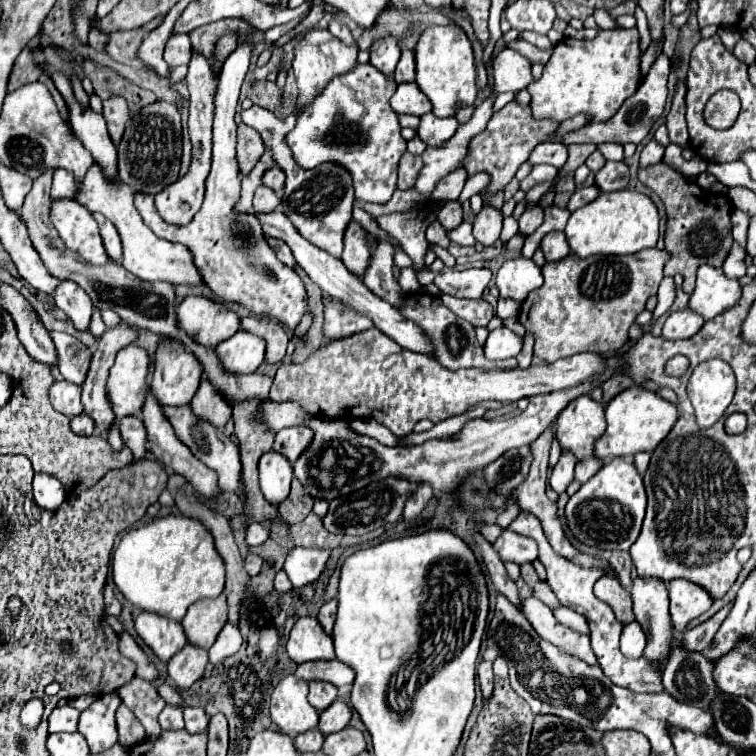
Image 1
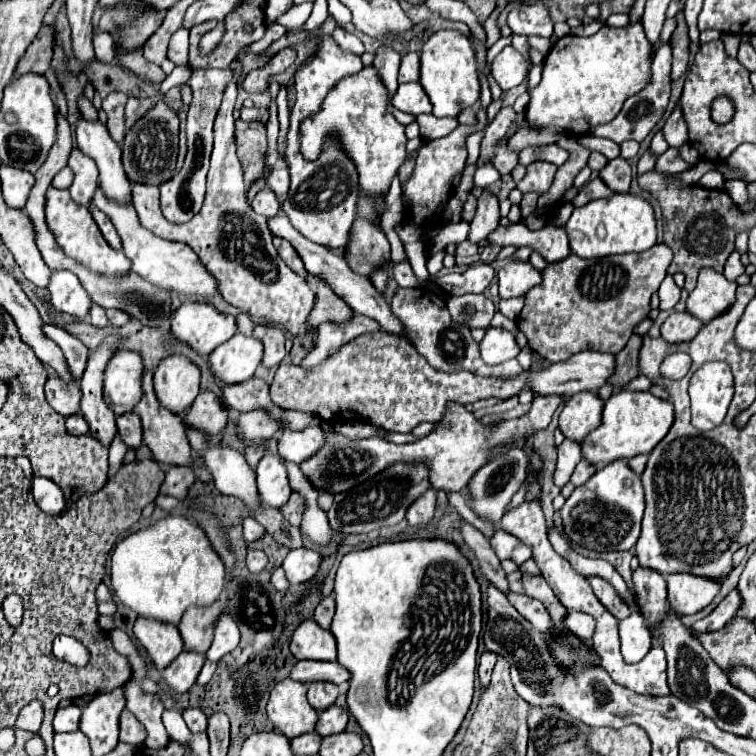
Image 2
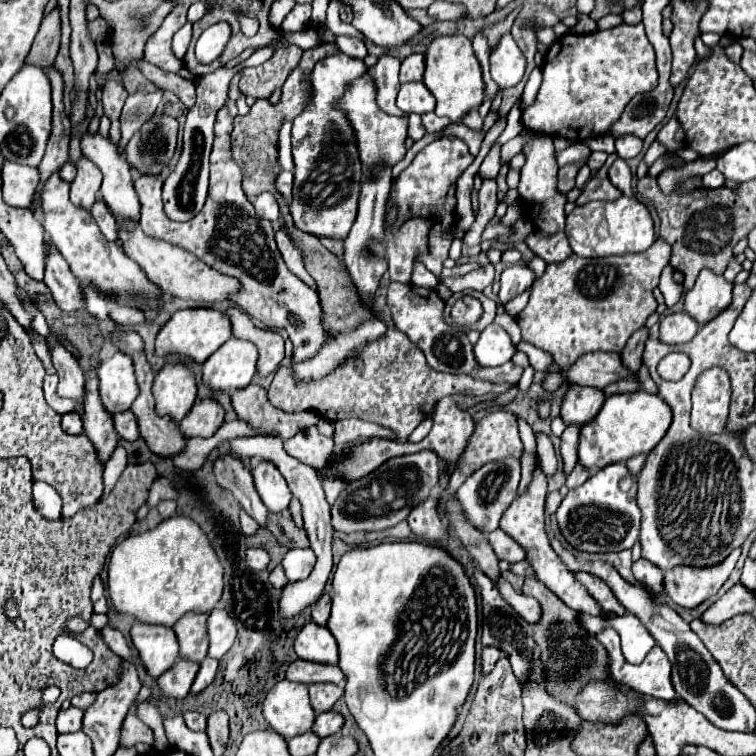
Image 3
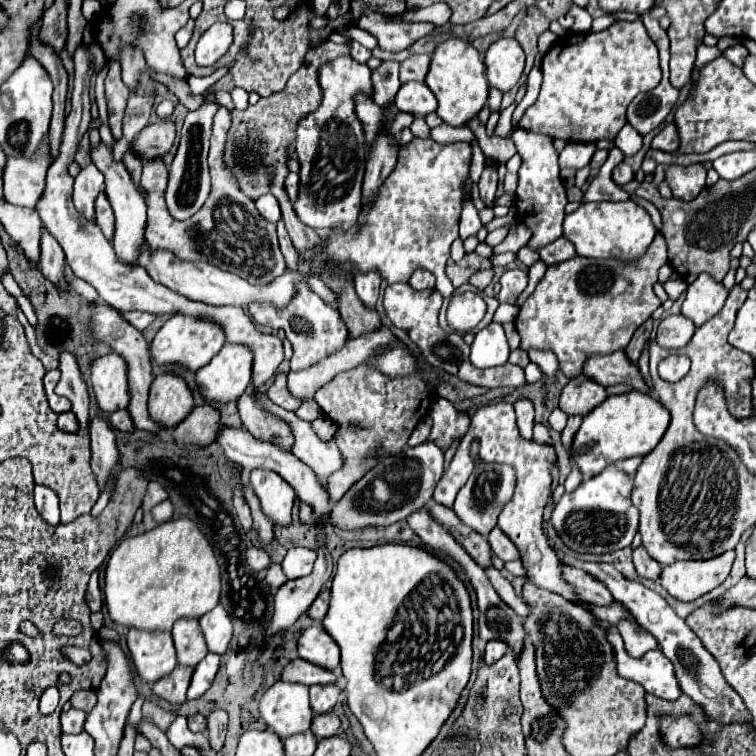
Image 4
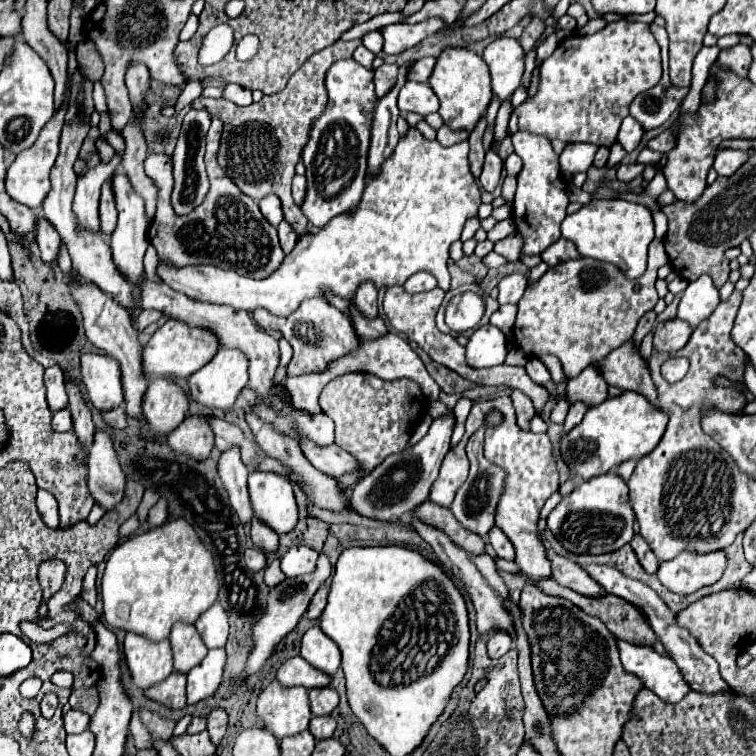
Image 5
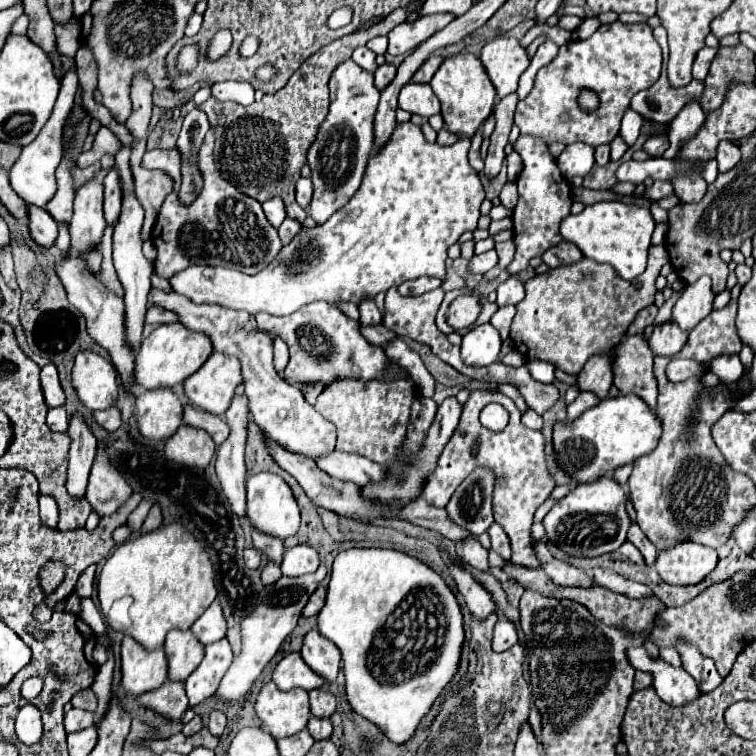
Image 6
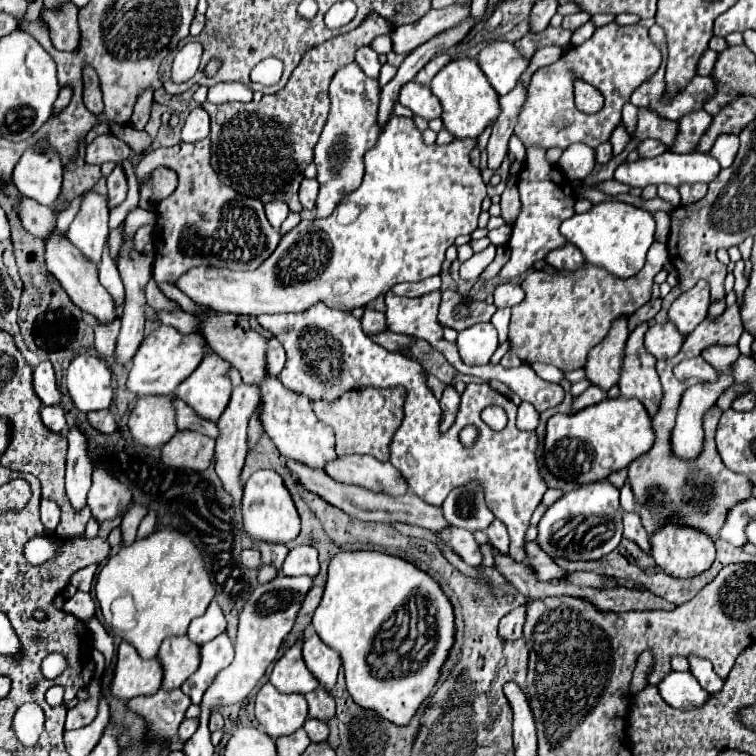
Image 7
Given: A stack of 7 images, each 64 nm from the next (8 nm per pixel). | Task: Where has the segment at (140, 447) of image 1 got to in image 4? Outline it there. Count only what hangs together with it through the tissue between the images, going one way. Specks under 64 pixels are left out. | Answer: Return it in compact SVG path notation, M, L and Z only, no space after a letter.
M116 410L116 412L112 412L112 414L108 416L108 422L110 422L114 428L122 430L122 432L132 432L132 428L134 428L134 422L132 422L128 410Z

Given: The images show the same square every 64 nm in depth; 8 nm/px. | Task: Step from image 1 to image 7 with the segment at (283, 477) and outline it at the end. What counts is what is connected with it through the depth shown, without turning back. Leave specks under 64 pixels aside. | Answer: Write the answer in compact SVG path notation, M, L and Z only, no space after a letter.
M258 470L244 484L242 522L244 522L244 532L252 538L254 544L258 542L288 544L300 534L300 518L298 518L296 506L282 478L274 470Z

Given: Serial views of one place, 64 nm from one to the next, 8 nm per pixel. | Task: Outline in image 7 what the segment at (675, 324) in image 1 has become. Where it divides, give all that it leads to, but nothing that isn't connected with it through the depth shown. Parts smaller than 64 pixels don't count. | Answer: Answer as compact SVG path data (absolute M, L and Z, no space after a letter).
M672 322L654 324L652 328L648 328L646 338L644 338L646 350L656 360L672 358L682 348L682 342L684 342L684 336L676 330L676 326Z

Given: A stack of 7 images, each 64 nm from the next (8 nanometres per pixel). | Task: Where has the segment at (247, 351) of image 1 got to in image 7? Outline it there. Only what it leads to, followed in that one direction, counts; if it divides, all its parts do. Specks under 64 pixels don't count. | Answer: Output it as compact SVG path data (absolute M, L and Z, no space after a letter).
M204 356L192 376L178 386L176 398L184 400L200 418L218 420L232 392L228 368L230 364L220 356Z

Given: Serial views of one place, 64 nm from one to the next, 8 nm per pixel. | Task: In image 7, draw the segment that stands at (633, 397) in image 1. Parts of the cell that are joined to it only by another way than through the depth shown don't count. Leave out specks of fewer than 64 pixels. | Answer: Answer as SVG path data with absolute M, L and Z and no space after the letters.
M606 398L594 406L588 406L584 410L572 412L572 414L554 414L550 416L546 424L546 436L544 436L544 464L560 480L574 482L578 486L586 486L592 482L606 480L612 472L618 472L626 468L632 460L642 456L652 448L654 432L652 432L652 420L646 412L646 408L636 400L626 398Z

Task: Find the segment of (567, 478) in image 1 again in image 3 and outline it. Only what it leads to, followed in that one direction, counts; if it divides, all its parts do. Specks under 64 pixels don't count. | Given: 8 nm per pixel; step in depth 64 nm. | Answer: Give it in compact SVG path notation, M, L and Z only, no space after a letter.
M566 426L564 434L562 434L562 444L560 444L560 454L564 458L564 472L570 474L572 468L576 466L578 462L578 456L576 456L576 446L578 446L578 432L576 426Z

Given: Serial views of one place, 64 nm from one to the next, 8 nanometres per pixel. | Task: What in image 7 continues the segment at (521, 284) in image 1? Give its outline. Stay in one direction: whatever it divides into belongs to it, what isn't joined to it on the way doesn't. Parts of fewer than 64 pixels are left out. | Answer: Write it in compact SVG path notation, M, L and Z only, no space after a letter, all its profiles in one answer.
M502 282L494 290L494 304L496 304L496 308L506 308L506 306L510 308L510 306L520 304L520 300L524 300L524 292L522 292L522 288L518 284Z

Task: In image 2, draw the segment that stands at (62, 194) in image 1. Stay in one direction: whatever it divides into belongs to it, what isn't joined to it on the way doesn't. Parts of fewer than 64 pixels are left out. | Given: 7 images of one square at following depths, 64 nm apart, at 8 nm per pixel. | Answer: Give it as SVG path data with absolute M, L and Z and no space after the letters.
M68 166L66 168L62 168L56 176L54 176L54 186L56 188L70 188L70 184L72 184L72 180L74 180L74 174L72 174L72 170L68 170Z

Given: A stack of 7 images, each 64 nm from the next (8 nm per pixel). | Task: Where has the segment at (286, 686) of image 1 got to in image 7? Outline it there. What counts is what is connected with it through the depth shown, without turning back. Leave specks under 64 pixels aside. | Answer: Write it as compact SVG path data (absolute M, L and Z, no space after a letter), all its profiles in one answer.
M266 682L256 696L256 720L272 740L304 726L308 706L302 694L282 694Z

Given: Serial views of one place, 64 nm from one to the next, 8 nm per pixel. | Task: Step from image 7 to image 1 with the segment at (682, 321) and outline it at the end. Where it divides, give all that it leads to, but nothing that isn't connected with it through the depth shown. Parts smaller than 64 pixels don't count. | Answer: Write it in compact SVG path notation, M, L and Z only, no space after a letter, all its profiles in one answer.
M700 266L696 288L690 294L688 308L700 314L704 320L712 320L714 316L732 308L738 298L740 298L738 280L726 278L724 272L718 268Z

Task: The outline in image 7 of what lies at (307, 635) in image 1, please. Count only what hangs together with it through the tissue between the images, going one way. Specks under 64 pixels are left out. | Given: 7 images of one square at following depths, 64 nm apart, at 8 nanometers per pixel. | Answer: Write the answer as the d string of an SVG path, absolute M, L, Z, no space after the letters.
M314 634L314 636L304 640L302 654L304 654L304 662L306 662L308 670L330 692L336 684L336 676L338 676L338 670L340 670L340 656L336 654L336 650L328 648Z

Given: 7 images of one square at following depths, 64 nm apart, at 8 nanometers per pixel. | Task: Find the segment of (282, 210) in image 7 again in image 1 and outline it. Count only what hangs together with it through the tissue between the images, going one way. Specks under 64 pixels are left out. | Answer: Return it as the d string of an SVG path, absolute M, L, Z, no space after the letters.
M260 186L256 190L256 194L254 194L254 212L268 214L268 212L276 210L278 206L280 206L280 200L278 200L278 196L270 188Z

